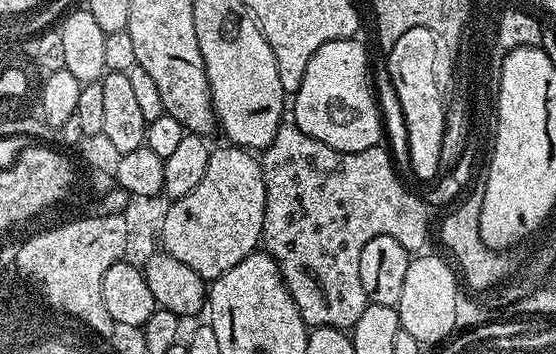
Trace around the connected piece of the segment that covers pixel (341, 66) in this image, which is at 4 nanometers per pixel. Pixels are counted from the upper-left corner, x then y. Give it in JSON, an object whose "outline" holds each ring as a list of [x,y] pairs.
{"outline":[[[345,37],[324,43],[312,59],[308,59],[308,71],[304,71],[304,79],[298,92],[292,97],[293,124],[304,131],[304,135],[312,135],[312,139],[320,139],[320,143],[328,143],[336,151],[355,153],[379,144],[382,137],[382,117],[378,114],[378,101],[374,98],[374,89],[370,86],[370,57],[358,39]]]}

